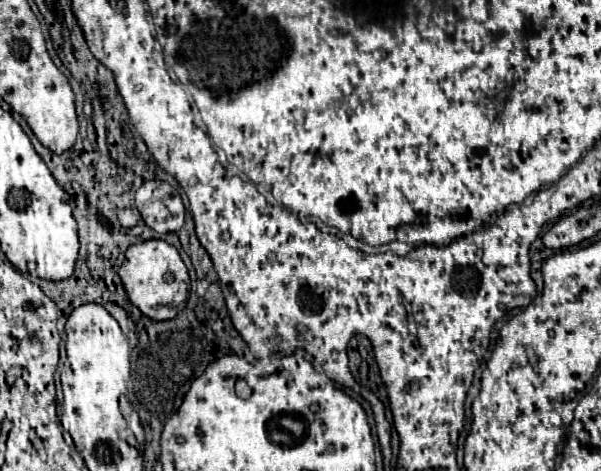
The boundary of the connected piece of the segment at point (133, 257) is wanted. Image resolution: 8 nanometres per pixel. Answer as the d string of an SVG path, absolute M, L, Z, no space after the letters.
M151 239L151 241L131 245L125 253L123 265L119 267L119 277L123 281L129 301L149 319L169 321L183 309L183 305L171 305L171 303L175 293L179 291L179 285L189 281L189 273L173 245L161 239Z

